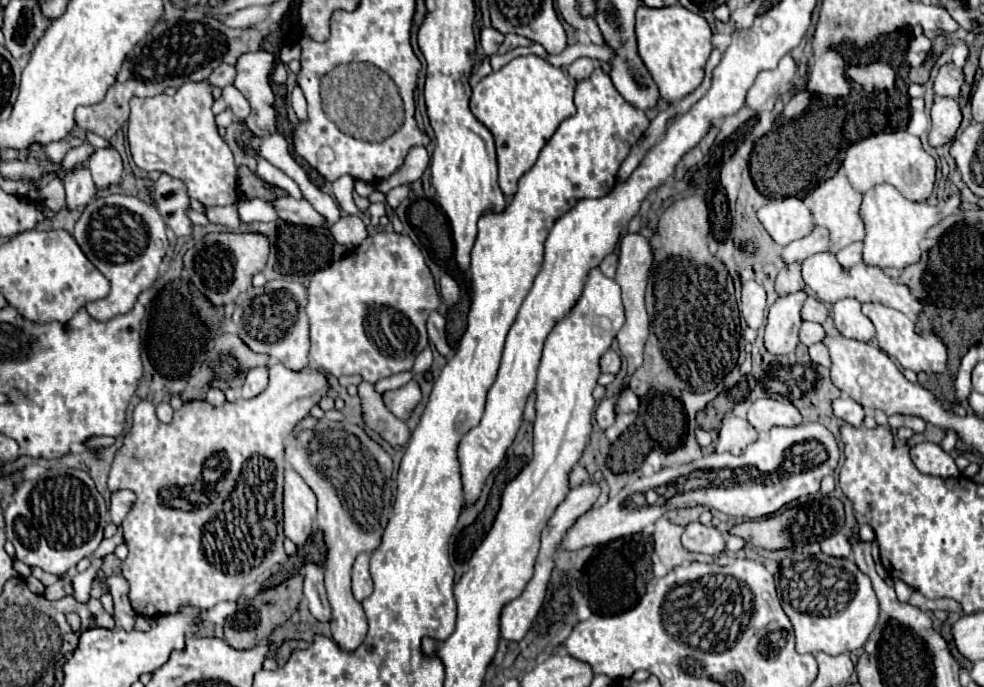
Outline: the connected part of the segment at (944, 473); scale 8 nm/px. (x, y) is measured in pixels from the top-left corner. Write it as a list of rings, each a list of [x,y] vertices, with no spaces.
[[[920,442],[912,446],[910,458],[922,474],[940,476],[940,478],[960,476],[960,470],[956,468],[954,458],[934,442]]]

